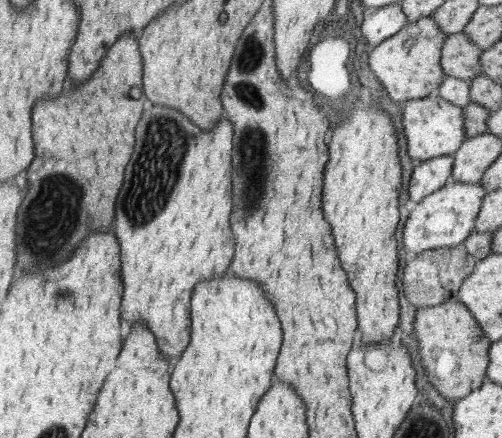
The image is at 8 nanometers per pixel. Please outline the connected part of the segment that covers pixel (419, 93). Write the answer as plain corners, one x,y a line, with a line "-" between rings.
431,16
408,23
375,47
368,58
369,69
385,87
389,98
397,104
435,94
446,76
440,58
447,37

